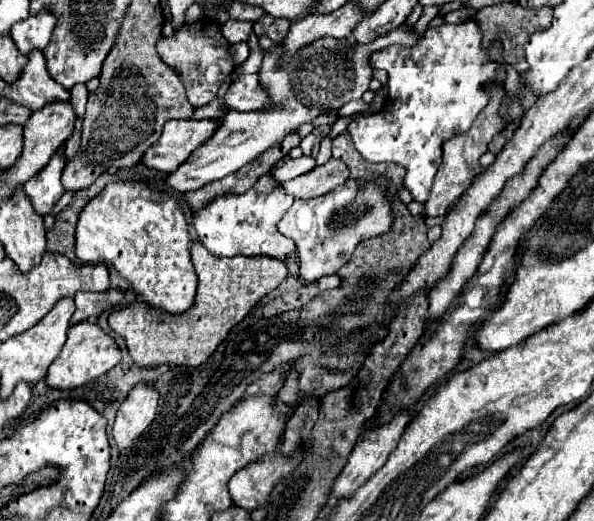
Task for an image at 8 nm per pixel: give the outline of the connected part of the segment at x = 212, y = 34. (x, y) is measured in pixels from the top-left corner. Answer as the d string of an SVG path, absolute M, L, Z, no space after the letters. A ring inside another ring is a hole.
M208 18L204 20L198 20L194 24L184 24L180 30L176 30L176 34L172 38L160 38L158 46L156 46L160 58L172 66L174 70L180 72L182 76L182 84L186 88L186 96L190 100L190 104L194 108L200 108L208 102L212 102L218 94L218 88L220 84L234 72L234 60L232 60L232 46L226 42L226 38L222 36L220 32L220 26ZM208 64L218 64L220 70L222 70L222 76L220 82L206 82L204 78L204 72L206 72L206 66Z

